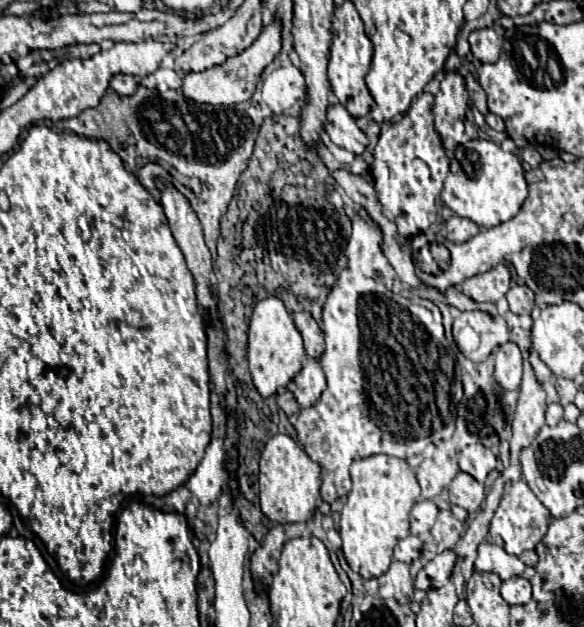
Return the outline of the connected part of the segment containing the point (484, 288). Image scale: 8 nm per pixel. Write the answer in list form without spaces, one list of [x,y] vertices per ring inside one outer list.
[[[495,266],[489,272],[477,274],[463,282],[463,294],[475,302],[499,302],[509,290],[511,274],[505,266]]]

